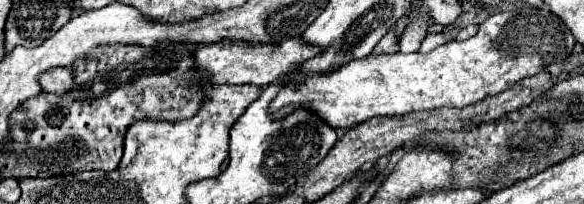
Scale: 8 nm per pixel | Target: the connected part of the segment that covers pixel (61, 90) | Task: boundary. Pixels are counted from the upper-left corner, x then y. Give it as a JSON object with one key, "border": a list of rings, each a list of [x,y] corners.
{"border":[[[53,68],[49,72],[45,72],[41,78],[39,78],[41,86],[45,92],[49,94],[65,94],[69,92],[75,82],[75,76],[73,76],[73,70],[67,70],[67,68]]]}

